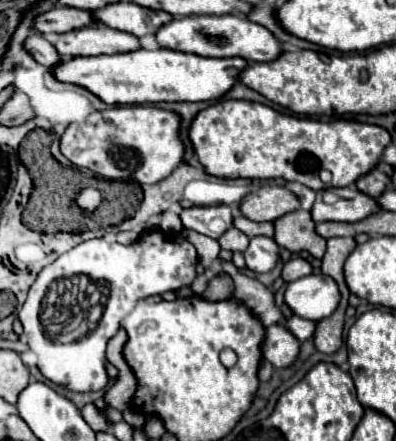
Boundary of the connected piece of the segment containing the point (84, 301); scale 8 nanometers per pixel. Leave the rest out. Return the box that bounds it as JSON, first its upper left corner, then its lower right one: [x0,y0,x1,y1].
[19,230,197,392]

